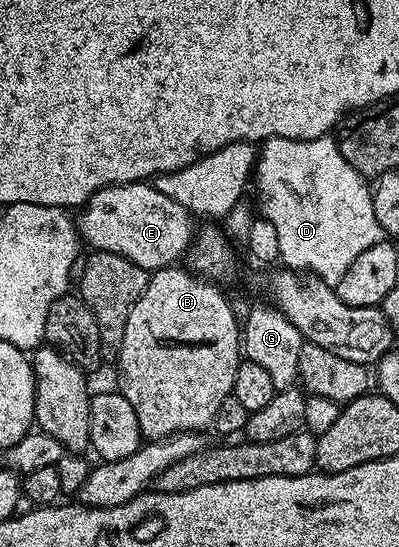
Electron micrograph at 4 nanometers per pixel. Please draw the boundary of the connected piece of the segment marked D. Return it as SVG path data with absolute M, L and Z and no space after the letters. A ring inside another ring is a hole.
M329 135L306 141L271 137L260 149L261 154L257 157L259 213L275 227L275 235L279 239L280 264L337 286L339 279L347 275L347 267L351 267L351 263L359 259L367 247L383 240L379 219L375 219L370 182L359 171L355 171L347 159L343 159L336 140Z

